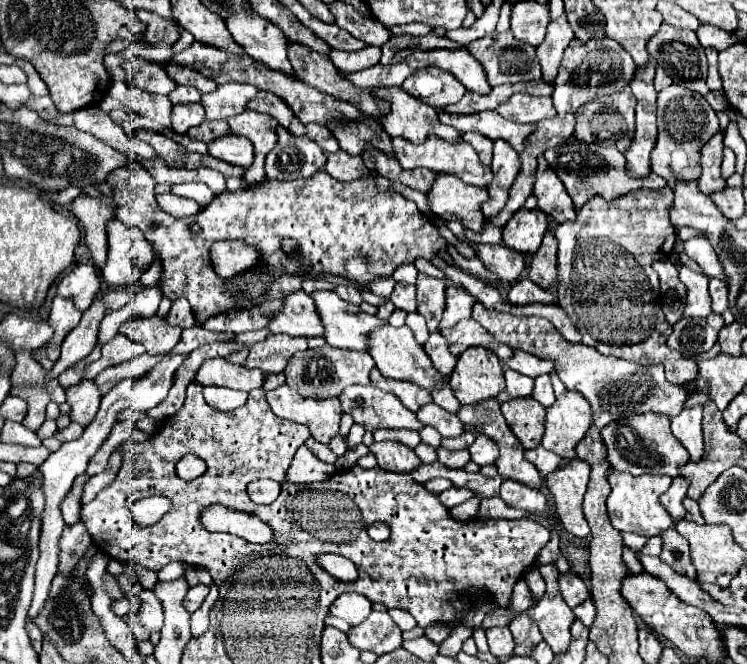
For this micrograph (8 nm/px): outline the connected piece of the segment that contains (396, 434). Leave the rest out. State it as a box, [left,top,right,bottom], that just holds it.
[374,430,420,448]

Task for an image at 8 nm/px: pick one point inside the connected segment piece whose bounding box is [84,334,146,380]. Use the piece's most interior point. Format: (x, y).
(120, 349)

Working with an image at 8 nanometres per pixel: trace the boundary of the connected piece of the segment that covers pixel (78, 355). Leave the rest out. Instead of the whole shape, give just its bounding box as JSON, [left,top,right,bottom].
[50,294,106,376]

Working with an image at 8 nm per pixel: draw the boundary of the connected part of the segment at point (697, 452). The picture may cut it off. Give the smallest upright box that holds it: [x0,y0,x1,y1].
[670,406,704,462]

